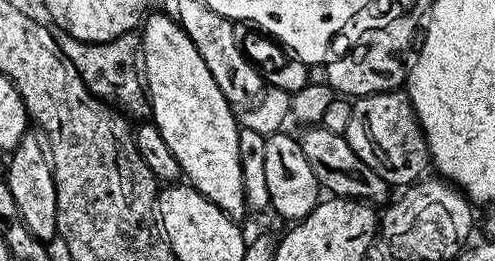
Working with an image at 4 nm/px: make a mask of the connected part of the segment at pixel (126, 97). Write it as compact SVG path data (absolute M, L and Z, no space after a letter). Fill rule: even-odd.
M53 27L51 31L58 48L62 49L62 54L77 69L82 82L96 98L117 106L129 121L146 122L151 119L152 104L148 99L143 79L137 73L135 76L130 72L135 64L137 67L142 56L141 33L137 29L123 33L112 41L104 42L80 41L70 36L65 30L56 27Z

